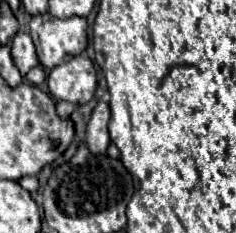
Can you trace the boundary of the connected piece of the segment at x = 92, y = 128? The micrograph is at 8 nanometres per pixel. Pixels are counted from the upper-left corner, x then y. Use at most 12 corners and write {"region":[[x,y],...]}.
{"region":[[99,101],[87,125],[87,147],[105,155],[111,143],[109,105]]}

